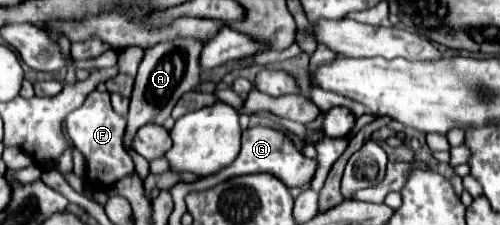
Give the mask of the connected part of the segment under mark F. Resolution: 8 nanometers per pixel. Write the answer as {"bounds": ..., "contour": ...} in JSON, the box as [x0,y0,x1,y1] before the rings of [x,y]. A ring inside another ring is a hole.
{"bounds":[65,90,135,192],"contour":[[[93,90],[85,98],[83,106],[73,110],[65,118],[65,128],[67,128],[69,140],[85,156],[85,162],[87,162],[85,180],[93,190],[107,192],[121,178],[135,172],[135,164],[133,164],[131,156],[125,152],[125,148],[123,148],[125,126],[127,126],[127,120],[113,110],[113,106],[109,102],[109,92],[99,92],[99,90]]]}

